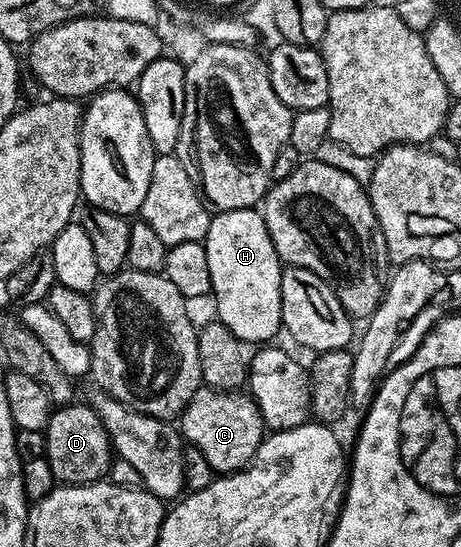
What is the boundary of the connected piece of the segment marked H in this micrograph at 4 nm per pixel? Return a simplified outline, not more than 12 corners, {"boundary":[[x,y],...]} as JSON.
{"boundary":[[257,208],[203,243],[216,319],[250,345],[283,328],[283,261]]}

